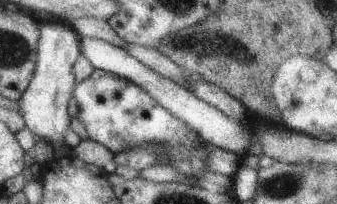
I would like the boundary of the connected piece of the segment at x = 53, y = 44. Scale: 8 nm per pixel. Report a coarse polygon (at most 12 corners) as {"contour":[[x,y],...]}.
{"contour":[[42,22],[36,78],[19,107],[64,158],[81,38]]}

